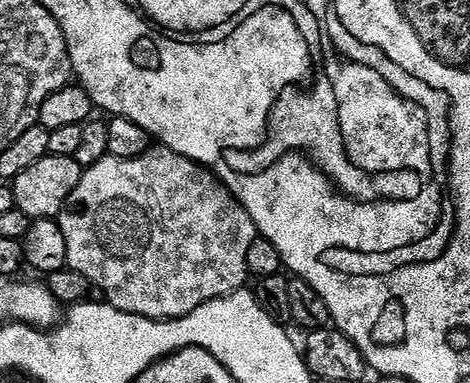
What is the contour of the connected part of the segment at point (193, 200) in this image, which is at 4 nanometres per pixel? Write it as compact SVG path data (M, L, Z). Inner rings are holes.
M160 146L150 147L149 151L144 152L139 158L115 158L108 155L95 162L95 166L84 169L79 186L75 186L65 211L59 217L59 223L63 230L63 238L67 238L68 267L79 270L79 274L84 274L93 283L94 289L105 295L102 297L113 308L152 320L178 320L179 317L191 314L191 310L207 302L242 291L246 287L245 280L250 279L247 270L247 250L251 250L251 242L259 238L251 214L247 214L245 207L229 193L228 188L217 179L216 174L195 163L191 158L183 158L183 154L175 154L175 150Z

